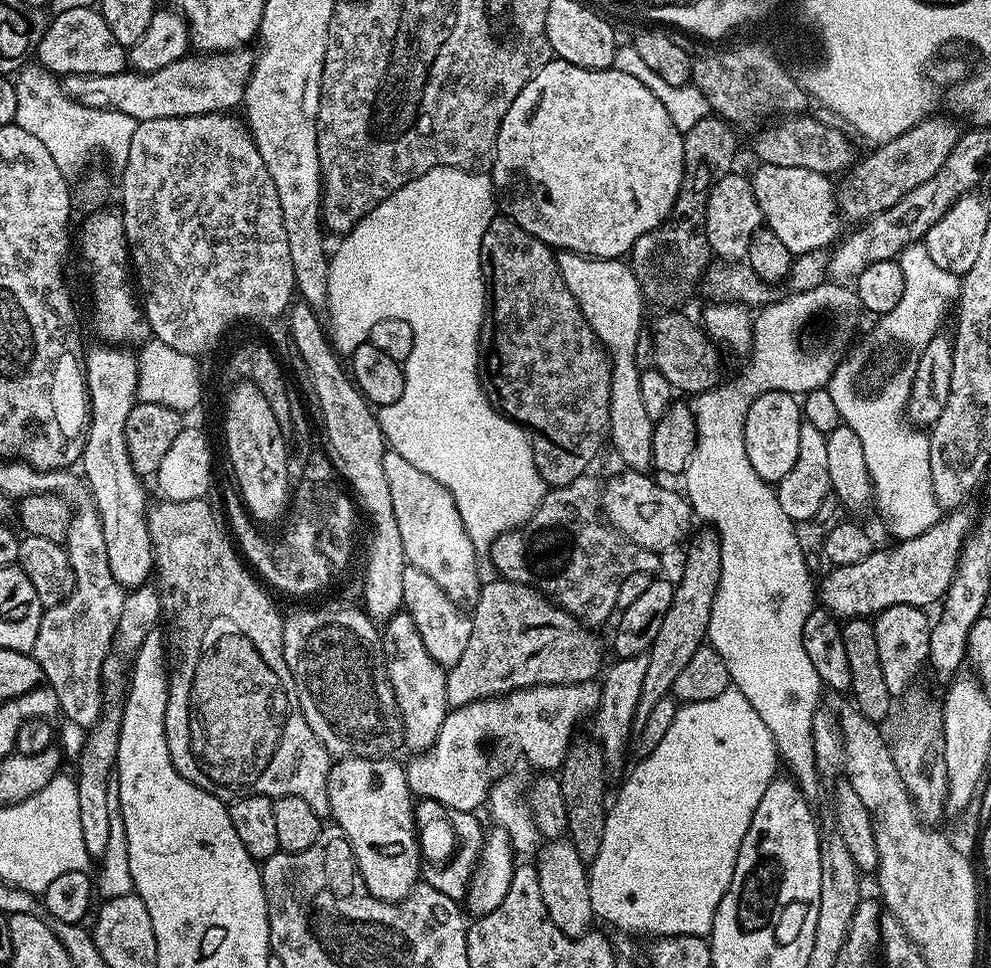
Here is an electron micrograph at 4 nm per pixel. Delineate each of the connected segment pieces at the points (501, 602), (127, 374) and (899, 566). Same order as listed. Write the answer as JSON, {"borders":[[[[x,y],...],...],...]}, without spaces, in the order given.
{"borders":[[[[503,578],[480,585],[480,593],[471,609],[472,629],[462,658],[447,669],[446,698],[449,709],[461,708],[470,702],[503,696],[519,688],[533,688],[543,684],[586,684],[601,675],[600,663],[604,660],[604,648],[597,633],[579,624],[566,610],[553,604],[537,588]]],[[[100,346],[104,348],[87,349],[84,357],[84,377],[88,383],[88,399],[90,401],[90,415],[88,417],[88,431],[84,437],[83,479],[92,494],[96,509],[100,512],[102,522],[102,538],[106,538],[106,559],[110,562],[110,574],[114,574],[114,582],[121,584],[126,590],[140,588],[154,574],[156,556],[152,552],[150,530],[148,529],[148,514],[150,499],[144,493],[145,481],[136,473],[130,462],[130,454],[126,450],[126,414],[137,404],[136,387],[138,386],[137,357],[128,352],[124,346]]],[[[967,507],[951,509],[947,514],[941,515],[938,523],[926,530],[926,534],[918,534],[918,538],[893,543],[893,548],[877,547],[866,558],[862,558],[862,562],[854,562],[854,566],[833,567],[832,573],[821,584],[819,581],[819,603],[837,618],[872,618],[896,604],[909,604],[922,609],[927,609],[928,604],[939,605],[955,576],[964,540],[973,529],[974,516],[968,511]]]]}

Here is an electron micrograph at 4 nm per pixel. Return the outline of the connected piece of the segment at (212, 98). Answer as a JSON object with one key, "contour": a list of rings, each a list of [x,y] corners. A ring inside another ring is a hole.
{"contour":[[[248,50],[189,54],[183,56],[178,62],[170,62],[170,66],[162,66],[162,70],[143,74],[137,74],[132,70],[125,70],[118,74],[69,74],[63,77],[62,83],[64,92],[74,102],[98,110],[114,110],[118,114],[130,114],[130,118],[138,122],[154,118],[186,118],[211,112],[227,113],[229,110],[239,109],[244,103],[244,91],[252,73],[253,63],[253,53],[251,51],[248,53]]]}

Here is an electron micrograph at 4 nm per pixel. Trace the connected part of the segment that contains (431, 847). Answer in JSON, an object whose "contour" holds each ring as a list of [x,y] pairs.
{"contour":[[[422,799],[415,801],[414,815],[416,838],[420,842],[420,880],[446,894],[446,898],[463,901],[486,839],[486,828],[480,825],[479,815],[450,810],[442,802]]]}

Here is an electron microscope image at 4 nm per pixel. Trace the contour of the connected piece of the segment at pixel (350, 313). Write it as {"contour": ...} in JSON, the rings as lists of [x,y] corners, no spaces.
{"contour":[[[467,167],[435,168],[394,190],[390,198],[386,198],[370,214],[366,214],[347,232],[344,240],[331,253],[328,261],[328,306],[326,309],[326,331],[332,347],[337,353],[350,354],[358,346],[369,343],[371,327],[382,319],[398,318],[405,321],[413,330],[413,350],[403,362],[404,382],[403,392],[394,404],[381,405],[378,410],[380,429],[384,431],[387,447],[391,451],[402,454],[410,466],[418,466],[422,474],[430,474],[434,482],[438,482],[454,498],[454,506],[458,506],[458,514],[462,518],[462,526],[466,526],[466,534],[470,534],[470,542],[477,554],[488,554],[492,551],[492,543],[500,535],[511,528],[520,528],[538,510],[544,500],[546,485],[542,474],[538,474],[538,466],[534,466],[534,450],[529,433],[521,428],[515,420],[509,420],[503,412],[494,408],[488,400],[484,387],[480,385],[480,328],[484,325],[486,311],[486,281],[484,268],[480,265],[480,247],[482,234],[486,234],[486,226],[490,226],[492,217],[497,215],[498,201],[492,187],[491,175],[484,176],[480,170],[469,170]]]}

